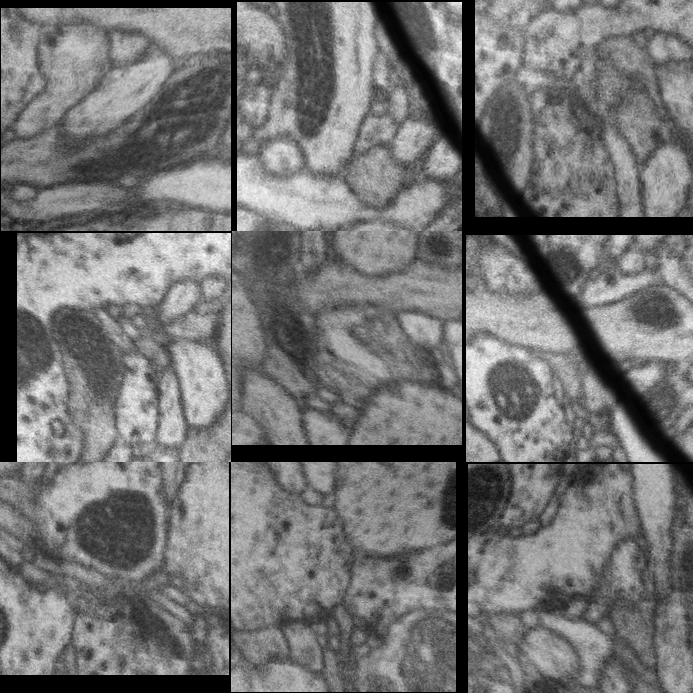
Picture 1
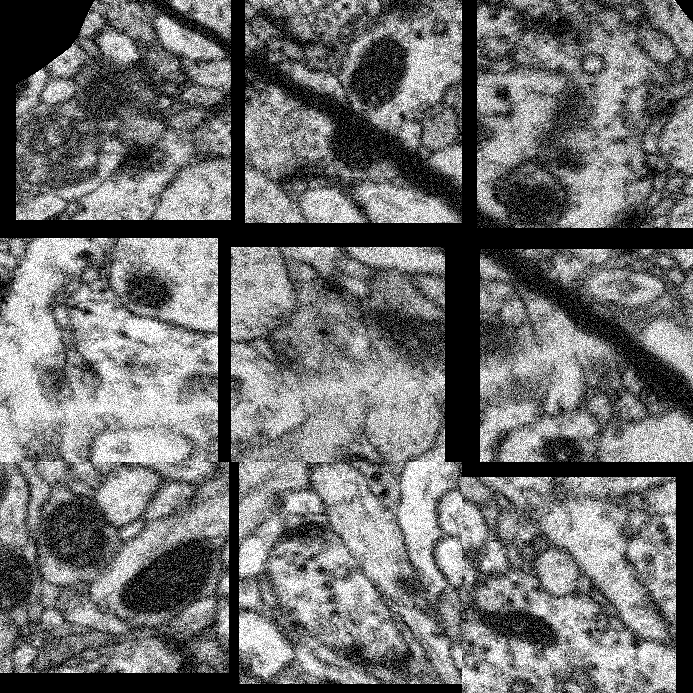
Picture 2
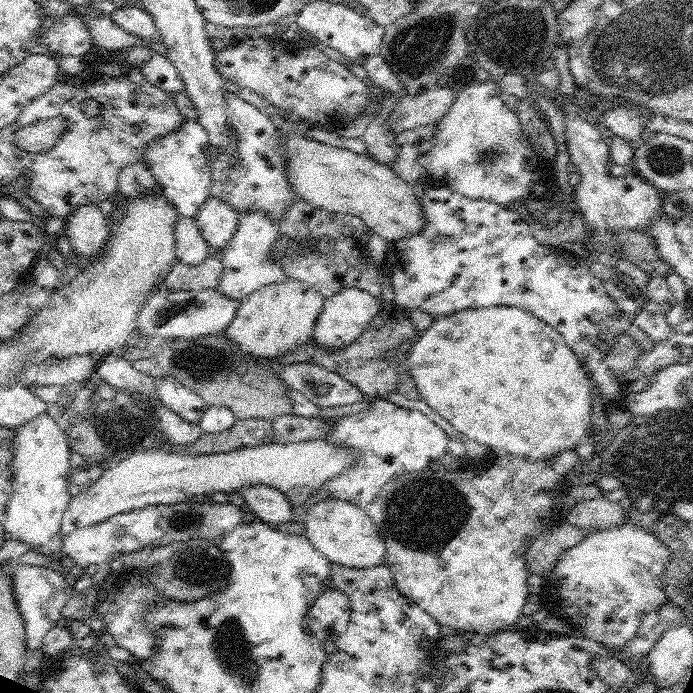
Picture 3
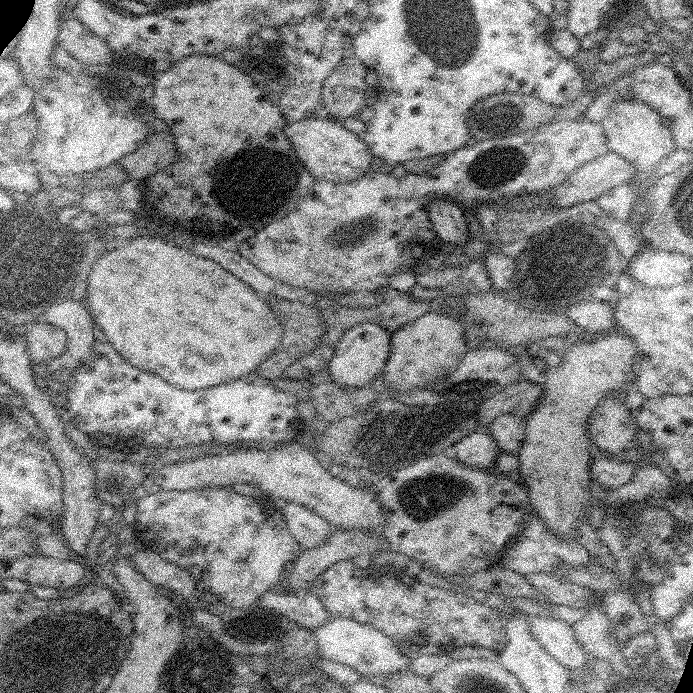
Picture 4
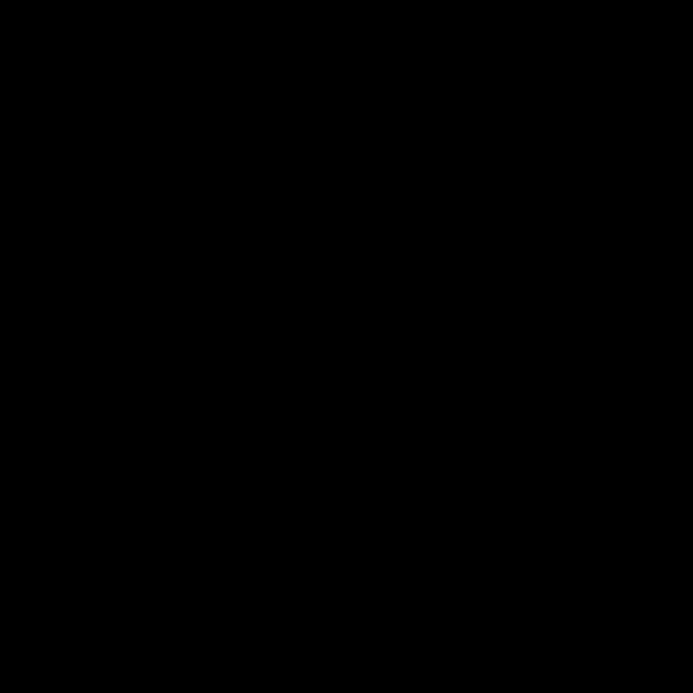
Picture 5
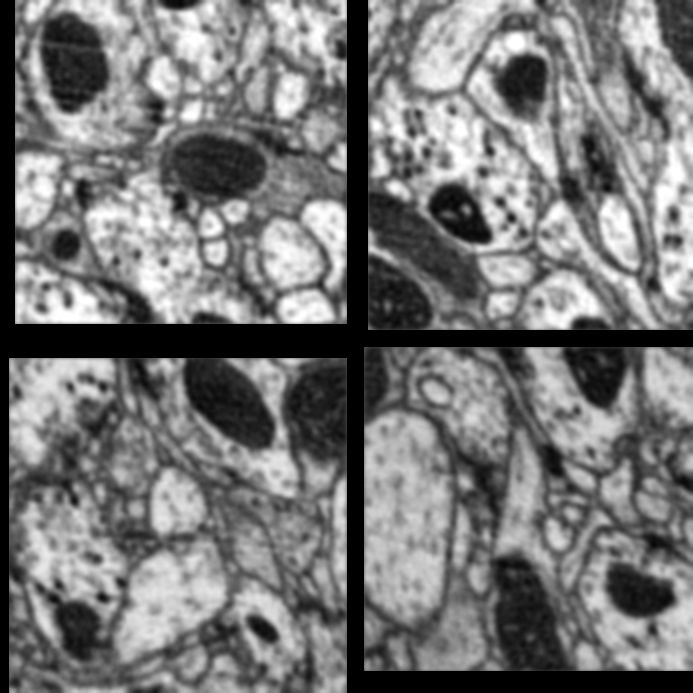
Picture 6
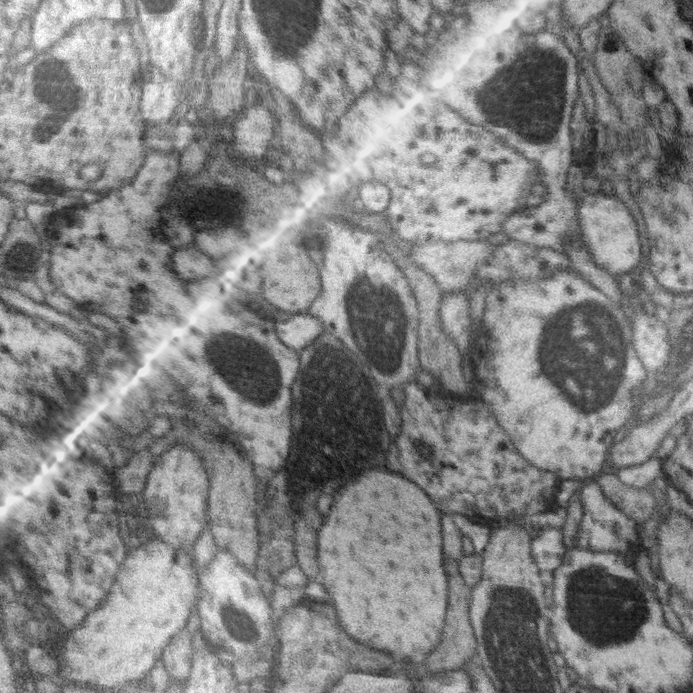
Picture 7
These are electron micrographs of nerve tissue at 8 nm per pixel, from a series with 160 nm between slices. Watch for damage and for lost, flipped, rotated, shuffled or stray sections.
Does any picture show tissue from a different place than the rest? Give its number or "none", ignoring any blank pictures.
none

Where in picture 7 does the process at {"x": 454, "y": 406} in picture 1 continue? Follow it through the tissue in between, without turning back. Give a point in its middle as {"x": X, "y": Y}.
{"x": 383, "y": 557}

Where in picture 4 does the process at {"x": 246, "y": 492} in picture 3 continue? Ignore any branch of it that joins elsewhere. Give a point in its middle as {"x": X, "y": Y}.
{"x": 448, "y": 222}

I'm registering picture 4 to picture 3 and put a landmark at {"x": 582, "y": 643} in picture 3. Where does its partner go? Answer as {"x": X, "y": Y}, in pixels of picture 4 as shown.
{"x": 96, "y": 62}

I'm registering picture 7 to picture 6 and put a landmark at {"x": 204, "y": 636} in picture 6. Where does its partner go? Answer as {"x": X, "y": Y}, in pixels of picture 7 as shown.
{"x": 191, "y": 642}

